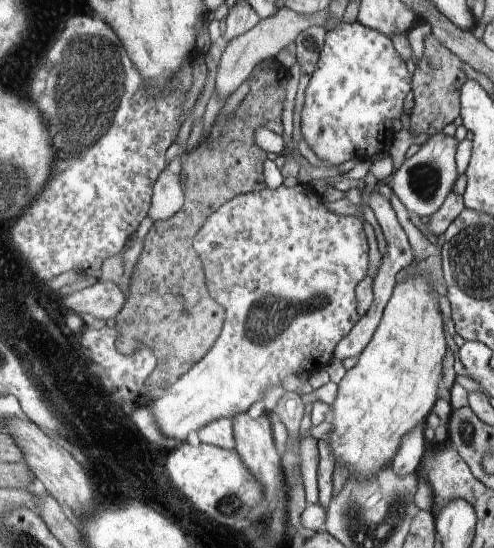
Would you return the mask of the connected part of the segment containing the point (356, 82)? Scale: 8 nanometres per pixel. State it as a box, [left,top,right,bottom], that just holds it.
[301,20,414,166]

